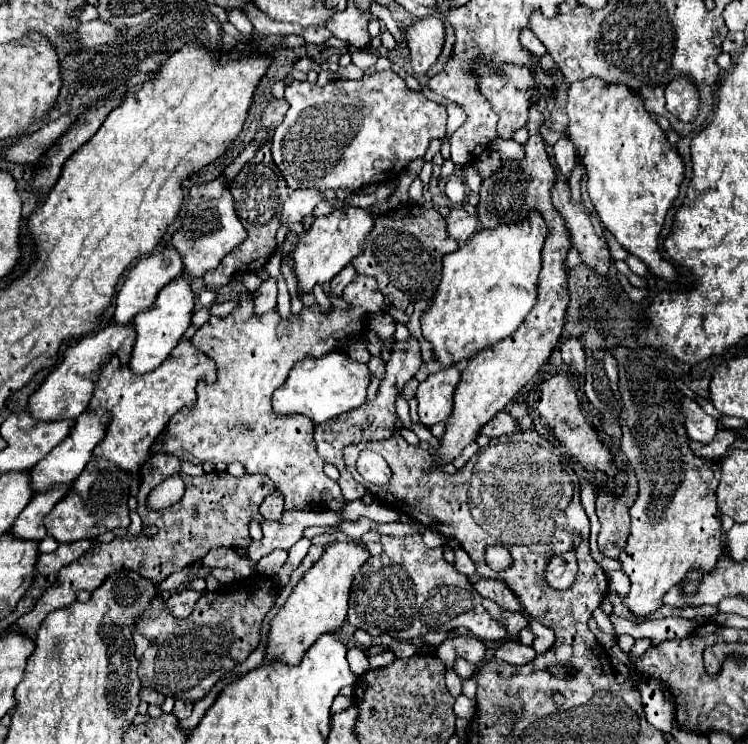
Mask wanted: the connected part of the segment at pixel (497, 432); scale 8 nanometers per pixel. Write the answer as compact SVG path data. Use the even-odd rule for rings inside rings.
M498 413L494 419L490 419L486 423L486 427L480 429L480 435L488 435L488 437L500 437L500 435L508 435L508 433L514 433L514 431L520 431L518 429L518 423L516 419L510 417L510 413Z

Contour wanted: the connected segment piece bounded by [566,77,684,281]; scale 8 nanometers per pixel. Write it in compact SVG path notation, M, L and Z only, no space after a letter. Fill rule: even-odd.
M588 77L576 81L568 89L568 105L566 113L570 117L568 137L576 147L578 163L586 169L588 195L592 199L594 209L598 211L604 227L616 237L616 241L632 255L642 259L654 275L660 275L668 281L676 279L674 267L658 253L658 235L664 225L664 217L678 197L680 185L684 181L684 161L678 151L668 143L666 133L654 121L646 107L634 93L626 89L626 85L606 85L598 77Z

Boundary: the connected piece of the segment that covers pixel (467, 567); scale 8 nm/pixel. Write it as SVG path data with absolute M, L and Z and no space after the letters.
M460 547L454 549L454 569L458 569L458 573L462 573L462 575L466 575L466 577L470 577L470 575L476 573L476 567L474 567L472 559L470 559L468 553L462 551Z

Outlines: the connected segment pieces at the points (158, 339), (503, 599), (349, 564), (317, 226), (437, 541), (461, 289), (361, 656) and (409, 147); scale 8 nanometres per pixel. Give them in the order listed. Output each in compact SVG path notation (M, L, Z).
M176 277L170 285L166 285L154 305L134 317L134 329L136 329L136 343L132 349L132 359L130 359L130 369L136 375L144 375L154 371L156 367L162 365L162 361L170 355L170 351L178 345L180 337L184 331L190 327L190 317L194 309L194 293L184 277Z
M480 579L480 581L474 585L474 589L476 589L482 597L496 601L502 609L516 611L516 613L522 611L522 603L518 601L518 597L514 597L514 591L510 591L510 587L508 587L504 581Z
M334 541L328 543L322 557L304 573L300 583L292 589L292 595L278 611L278 615L270 623L268 635L268 661L284 661L288 665L298 665L302 655L310 649L310 645L324 633L336 633L340 625L346 621L348 613L348 595L354 575L362 569L362 565L370 559L368 549L362 543L350 541Z
M348 207L336 209L326 217L316 217L306 235L294 247L294 271L298 277L298 291L312 291L316 283L332 281L354 257L364 249L364 241L374 229L374 215L368 209Z
M427 530L423 535L422 539L424 544L430 548L442 547L446 543L446 538L440 533L434 533L434 531Z
M532 213L518 225L498 225L496 229L482 229L474 233L458 251L444 257L442 281L434 293L432 305L422 313L422 335L432 343L432 353L442 367L454 367L470 359L474 353L502 341L522 325L538 299L538 275L542 269L542 247L548 227L538 213Z
M352 647L348 649L347 661L350 663L350 669L352 669L352 673L366 673L366 671L370 669L366 653L358 647Z
M378 71L358 81L336 79L324 87L310 85L308 81L294 81L286 87L286 101L290 109L274 131L272 157L290 189L316 187L320 191L360 191L368 183L392 181L410 161L424 157L432 139L442 139L446 135L446 107L428 101L420 91L408 89L406 81L394 71Z

